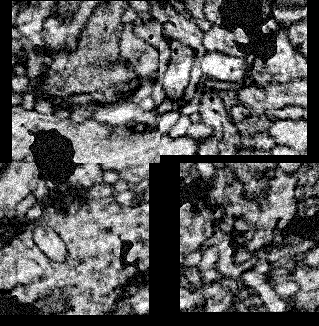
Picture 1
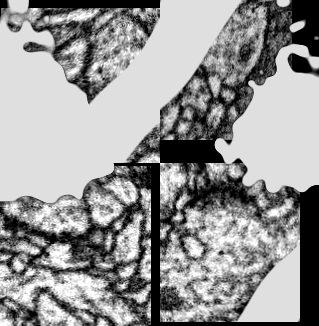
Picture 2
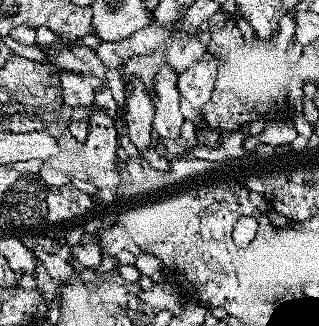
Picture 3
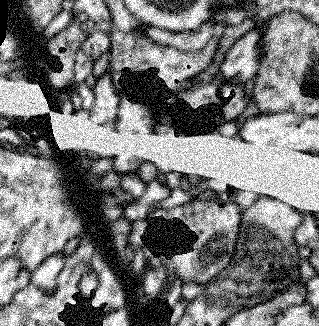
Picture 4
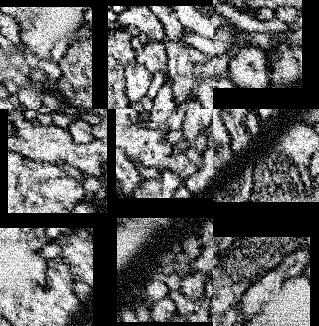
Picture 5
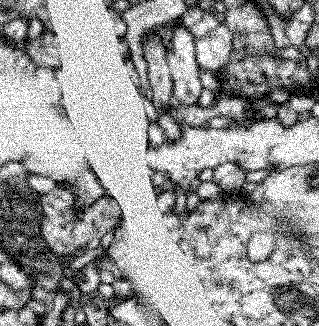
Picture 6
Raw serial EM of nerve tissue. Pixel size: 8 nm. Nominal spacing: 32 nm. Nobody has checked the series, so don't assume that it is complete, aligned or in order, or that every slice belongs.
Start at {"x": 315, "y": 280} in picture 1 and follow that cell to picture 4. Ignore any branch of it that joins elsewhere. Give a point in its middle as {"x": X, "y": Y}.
{"x": 296, "y": 323}

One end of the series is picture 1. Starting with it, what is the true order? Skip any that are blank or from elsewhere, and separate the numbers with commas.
1, 6, 3, 2, 5, 4

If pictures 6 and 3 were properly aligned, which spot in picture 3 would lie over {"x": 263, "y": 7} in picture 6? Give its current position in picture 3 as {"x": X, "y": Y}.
{"x": 245, "y": 23}

